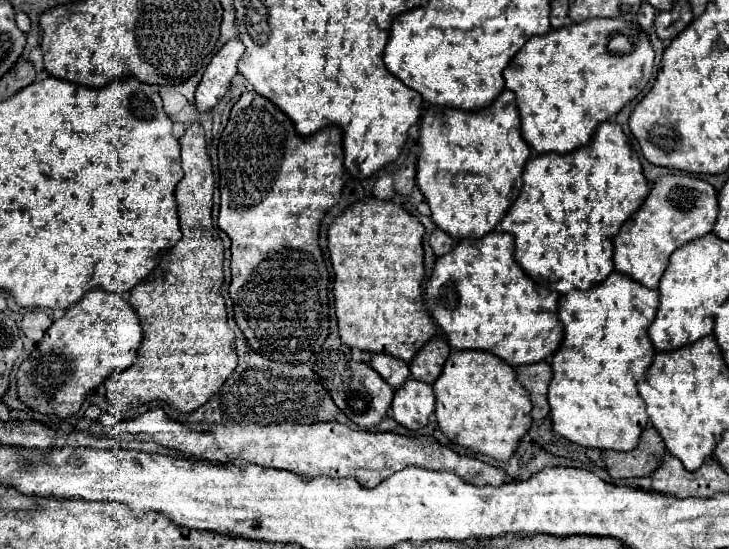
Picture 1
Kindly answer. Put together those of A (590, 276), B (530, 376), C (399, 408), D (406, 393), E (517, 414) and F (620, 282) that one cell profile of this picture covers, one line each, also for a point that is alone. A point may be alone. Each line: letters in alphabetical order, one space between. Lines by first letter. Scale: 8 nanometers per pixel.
A
B
C D
E
F

